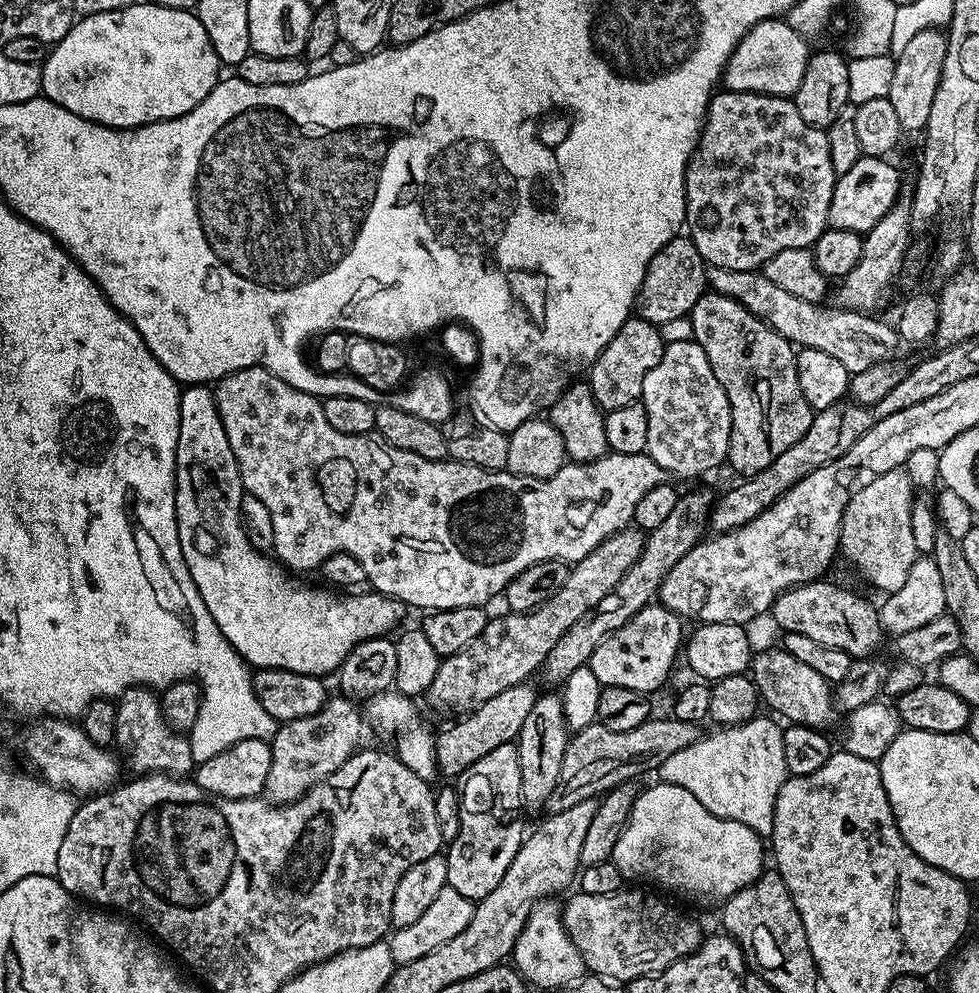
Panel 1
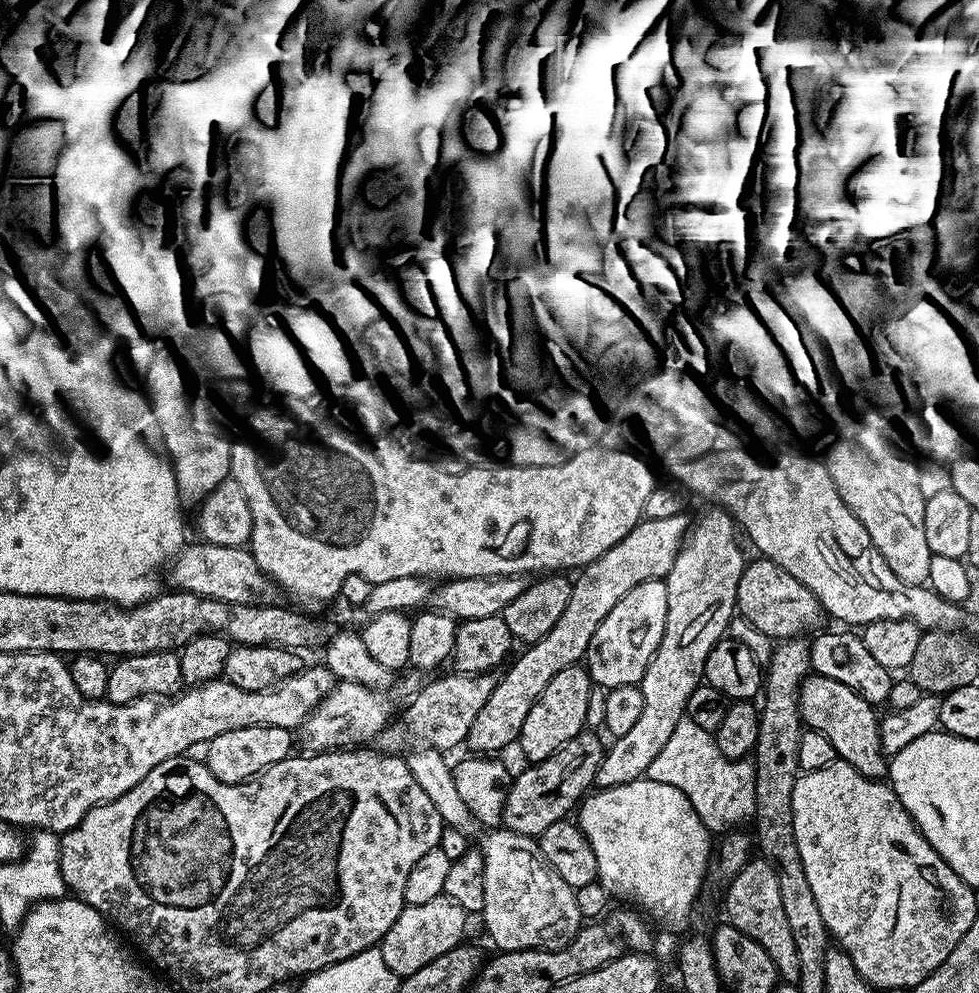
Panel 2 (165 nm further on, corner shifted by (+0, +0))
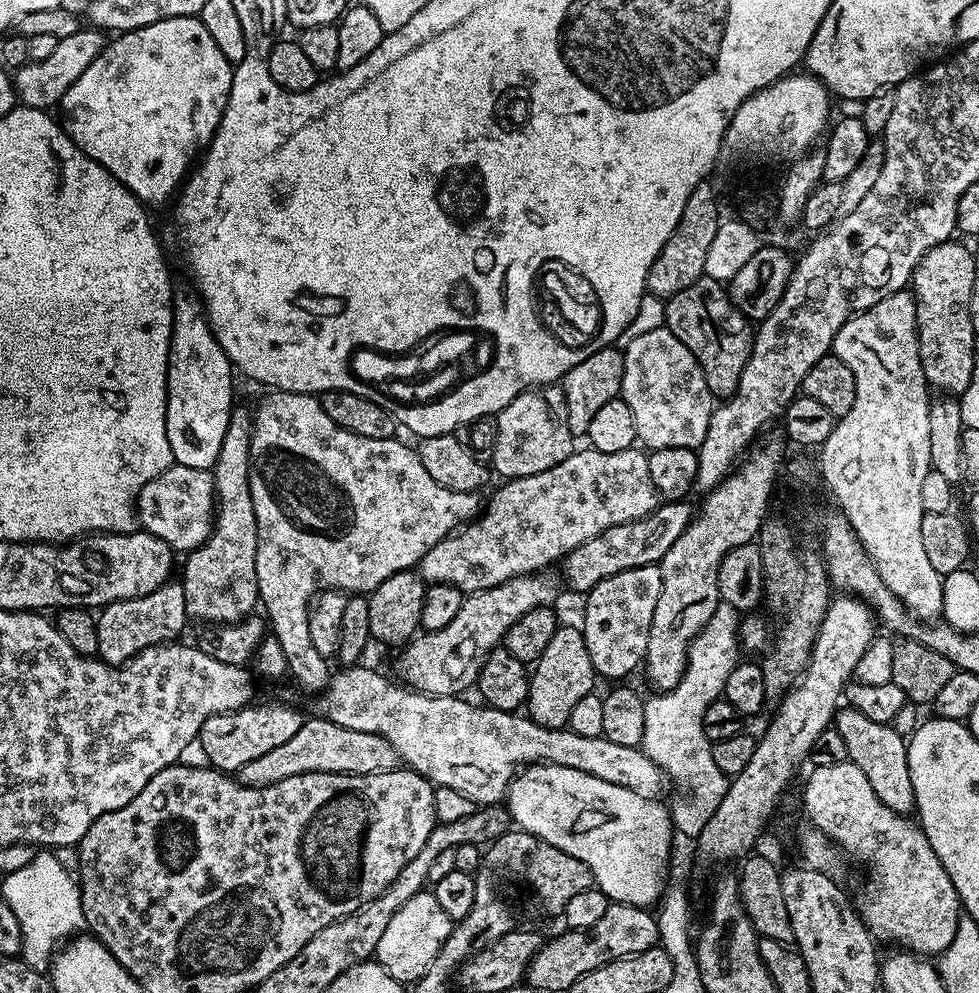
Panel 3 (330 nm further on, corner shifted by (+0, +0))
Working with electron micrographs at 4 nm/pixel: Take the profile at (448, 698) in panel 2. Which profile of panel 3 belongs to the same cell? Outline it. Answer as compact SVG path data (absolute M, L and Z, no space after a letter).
M327 718L319 719L305 719L294 738L262 754L262 758L254 758L254 762L246 762L246 766L242 766L238 773L240 783L265 788L267 784L282 782L282 778L290 778L294 774L341 772L365 776L375 772L392 772L398 767L396 752L388 745L386 738L378 734L366 734L362 730L346 730Z

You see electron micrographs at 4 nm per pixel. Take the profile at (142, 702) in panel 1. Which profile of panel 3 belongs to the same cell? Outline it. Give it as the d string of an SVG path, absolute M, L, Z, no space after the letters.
M180 582L163 584L154 594L142 598L119 600L99 609L96 616L98 630L98 650L96 656L105 664L119 666L135 658L139 652L150 646L170 644L181 639L184 627L190 624L186 614L184 585Z

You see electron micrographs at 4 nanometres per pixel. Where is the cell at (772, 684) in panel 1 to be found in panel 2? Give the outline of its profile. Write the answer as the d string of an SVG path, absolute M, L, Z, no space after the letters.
M815 674L809 675L800 687L800 718L811 731L826 734L830 746L834 746L837 757L843 763L854 766L862 775L871 780L887 777L889 757L884 755L880 741L881 717L876 716L877 709L866 698L862 698L850 686L834 682Z

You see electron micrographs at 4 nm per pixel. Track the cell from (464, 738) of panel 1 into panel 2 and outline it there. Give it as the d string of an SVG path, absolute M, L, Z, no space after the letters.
M679 512L674 514L674 518L641 519L634 530L622 538L622 542L610 546L610 550L575 573L570 602L566 602L566 611L559 616L558 623L550 630L550 634L546 634L546 638L527 645L523 649L524 653L520 657L517 655L503 669L504 677L501 675L497 679L496 689L486 698L486 706L478 710L478 718L474 718L468 731L466 748L472 751L469 753L500 754L503 748L511 744L513 747L519 741L522 722L526 722L530 706L538 702L542 690L546 690L550 678L554 678L558 670L566 670L571 664L580 664L587 657L594 630L598 630L602 618L614 610L618 598L642 582L668 577L690 531L690 520L686 517L684 512Z

